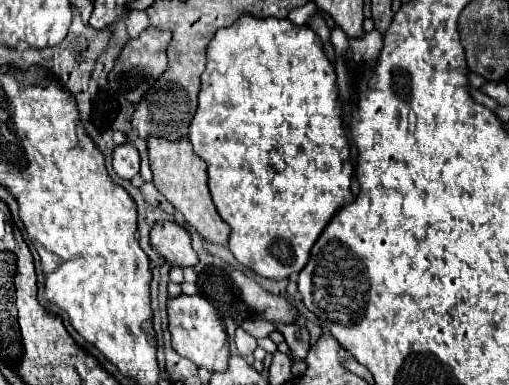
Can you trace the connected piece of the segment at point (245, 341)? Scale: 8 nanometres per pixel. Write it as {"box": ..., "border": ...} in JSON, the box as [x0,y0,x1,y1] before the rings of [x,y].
{"box":[236,329,256,355],"border":[[[236,329],[236,347],[238,347],[238,353],[240,355],[250,355],[254,349],[256,349],[256,339],[250,337],[244,329]]]}

